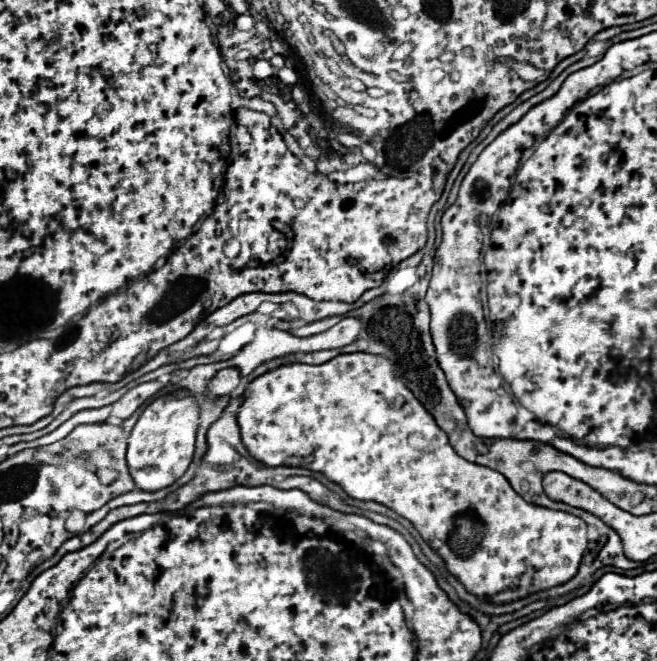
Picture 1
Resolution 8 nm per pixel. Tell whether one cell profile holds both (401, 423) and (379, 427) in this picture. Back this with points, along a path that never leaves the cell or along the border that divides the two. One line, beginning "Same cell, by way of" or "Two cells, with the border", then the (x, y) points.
Same cell, by way of (382, 429)

